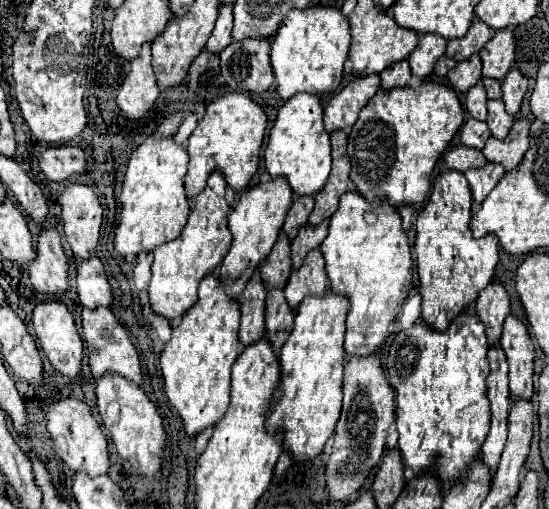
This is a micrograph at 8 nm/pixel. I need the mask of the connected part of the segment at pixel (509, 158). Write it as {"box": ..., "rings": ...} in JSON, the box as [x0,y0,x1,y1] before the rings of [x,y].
{"box":[483,116,531,170],"rings":[[[519,116],[511,132],[507,134],[507,138],[499,140],[493,136],[487,140],[483,148],[485,158],[489,162],[503,164],[505,170],[513,170],[529,150],[529,126],[531,126],[531,120],[525,116]]]}

